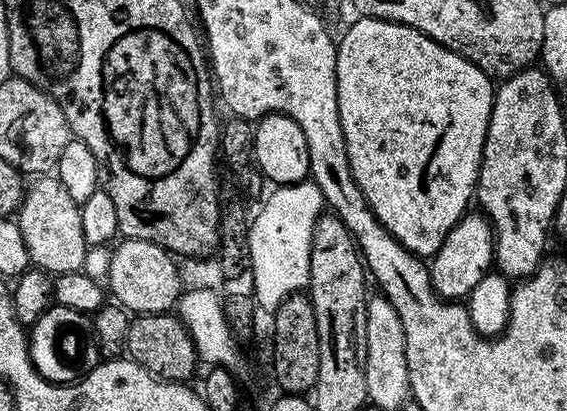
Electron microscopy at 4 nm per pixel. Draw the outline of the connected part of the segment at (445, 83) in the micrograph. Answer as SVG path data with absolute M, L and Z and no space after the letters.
M359 16L346 29L342 41L337 42L338 58L336 59L336 79L338 80L338 106L340 107L340 127L344 127L344 143L348 147L348 163L352 167L354 181L364 191L376 219L393 237L408 250L417 253L423 259L433 258L434 253L444 243L448 231L468 212L472 198L478 188L478 172L484 151L484 139L492 115L495 82L480 67L476 67L459 53L436 43L428 35L412 27L400 24L399 21L381 21L375 17Z

